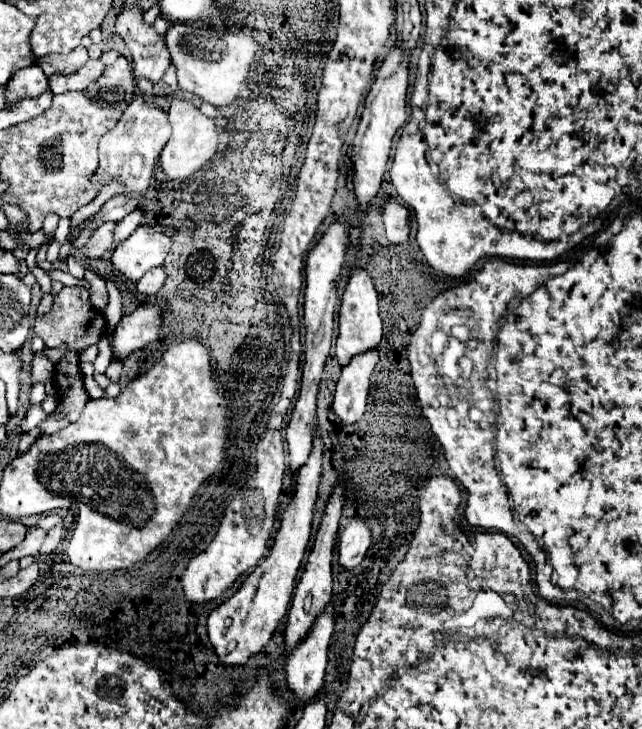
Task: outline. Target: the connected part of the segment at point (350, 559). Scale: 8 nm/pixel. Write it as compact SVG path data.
M361 516L353 518L339 534L339 544L337 544L339 564L345 570L357 568L363 562L363 558L371 546L371 540L373 540L373 534L371 534L367 520Z

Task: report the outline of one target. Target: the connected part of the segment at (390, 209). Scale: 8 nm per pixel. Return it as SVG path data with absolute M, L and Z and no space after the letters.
M387 202L383 210L383 222L389 244L405 242L409 236L409 210L399 202Z

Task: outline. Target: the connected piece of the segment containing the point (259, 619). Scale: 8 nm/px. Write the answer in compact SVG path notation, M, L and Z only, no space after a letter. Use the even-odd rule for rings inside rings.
M317 434L317 440L313 442L313 452L309 454L309 460L301 466L301 472L297 474L297 484L293 484L293 492L289 494L289 504L283 512L281 526L275 534L275 542L273 542L275 548L269 552L267 558L261 560L259 566L253 568L253 572L241 582L237 592L233 592L231 598L221 602L209 614L207 620L209 642L213 644L223 664L245 664L249 656L261 652L263 646L269 642L273 630L277 628L279 620L287 612L295 578L311 536L313 508L315 508L317 488L323 470L323 452L325 452L323 440Z

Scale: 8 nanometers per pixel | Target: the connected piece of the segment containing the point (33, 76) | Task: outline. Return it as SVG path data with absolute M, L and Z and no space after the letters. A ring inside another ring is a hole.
M37 64L23 68L21 72L15 72L5 88L5 104L15 106L23 98L35 98L41 96L47 90L47 76L41 72Z

